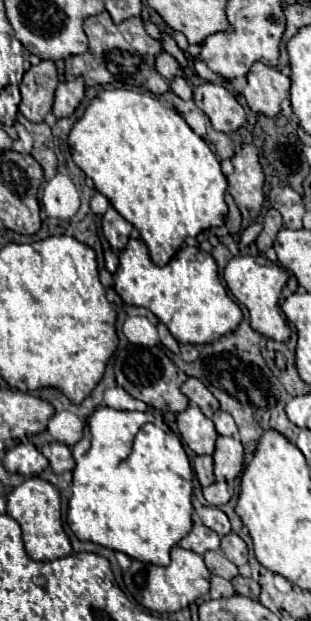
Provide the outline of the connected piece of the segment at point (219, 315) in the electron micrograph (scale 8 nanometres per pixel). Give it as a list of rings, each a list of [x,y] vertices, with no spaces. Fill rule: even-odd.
[[[130,239],[126,249],[120,253],[120,265],[114,273],[114,291],[126,305],[150,309],[178,343],[212,343],[234,331],[242,319],[240,307],[228,297],[220,283],[216,261],[210,253],[198,247],[184,247],[166,267],[158,267],[152,263],[144,241]]]

